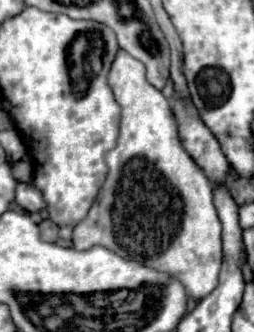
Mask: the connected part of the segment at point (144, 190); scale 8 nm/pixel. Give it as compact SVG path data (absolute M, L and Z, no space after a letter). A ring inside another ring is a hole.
M118 50L108 74L108 84L122 108L120 138L116 148L106 158L110 172L98 200L90 208L88 216L74 228L72 244L76 250L104 246L126 260L136 260L158 272L166 272L186 288L188 298L202 300L218 284L222 264L222 224L214 208L212 186L206 178L202 178L202 170L190 162L190 154L178 146L174 118L170 118L170 104L164 94L146 80L146 68L140 60L132 58L124 50Z

